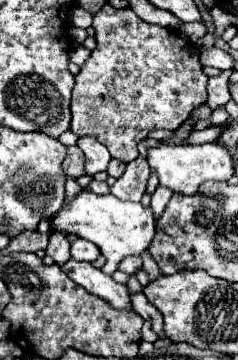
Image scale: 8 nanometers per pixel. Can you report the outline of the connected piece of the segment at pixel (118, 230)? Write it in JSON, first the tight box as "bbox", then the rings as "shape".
{"bbox":[51,190,155,274],"shape":[[[81,190],[73,200],[63,202],[61,210],[51,218],[51,230],[61,234],[75,234],[93,242],[106,258],[101,271],[113,274],[125,256],[139,256],[145,248],[149,248],[155,234],[155,218],[151,208],[141,204],[123,202],[113,194],[99,196],[91,190]]]}

